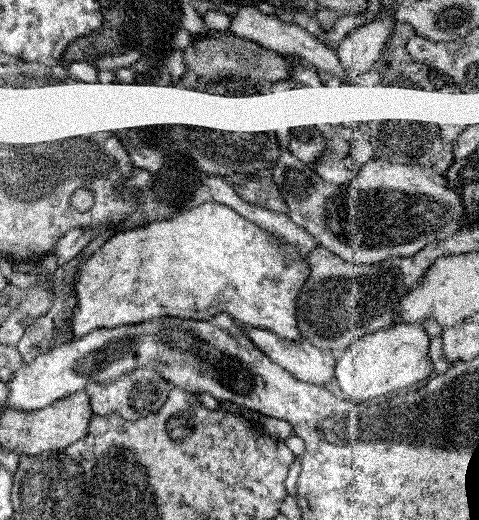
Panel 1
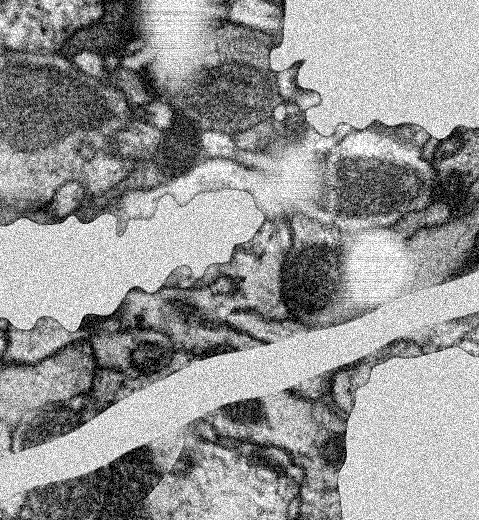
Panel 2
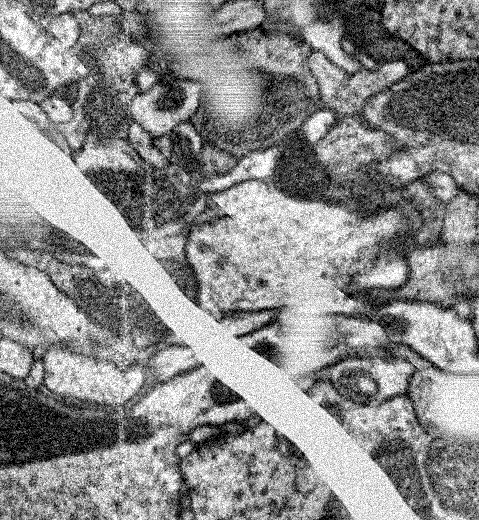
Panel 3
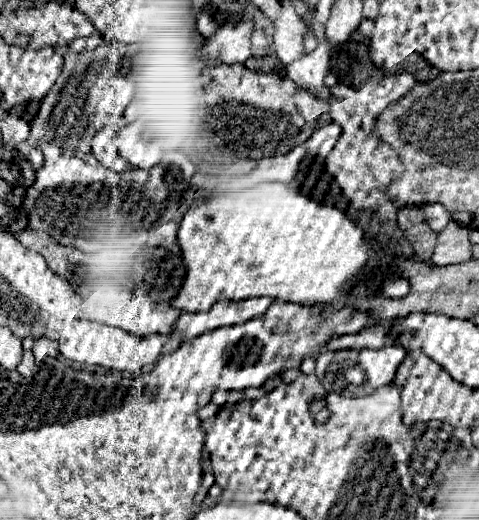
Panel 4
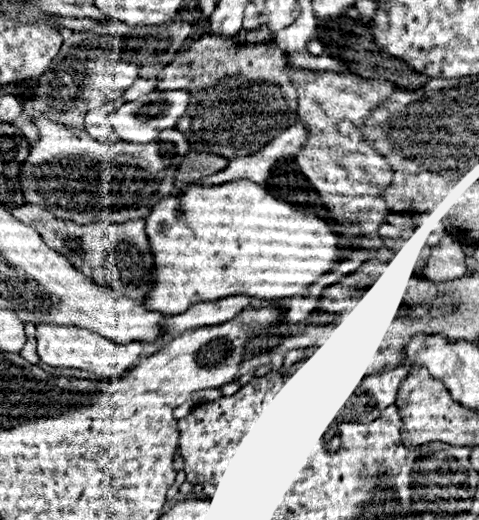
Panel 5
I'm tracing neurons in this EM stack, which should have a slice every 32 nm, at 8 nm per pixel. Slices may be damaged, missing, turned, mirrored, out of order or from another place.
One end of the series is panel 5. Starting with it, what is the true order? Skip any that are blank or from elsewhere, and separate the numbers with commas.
5, 4, 3, 2, 1

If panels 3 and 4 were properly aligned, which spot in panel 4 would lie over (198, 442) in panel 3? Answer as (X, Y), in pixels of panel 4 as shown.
(216, 405)

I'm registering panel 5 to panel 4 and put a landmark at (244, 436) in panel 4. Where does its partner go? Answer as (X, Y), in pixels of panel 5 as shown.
(212, 432)

